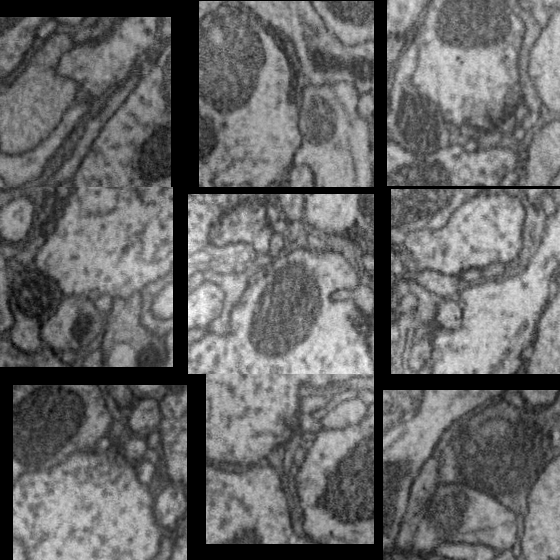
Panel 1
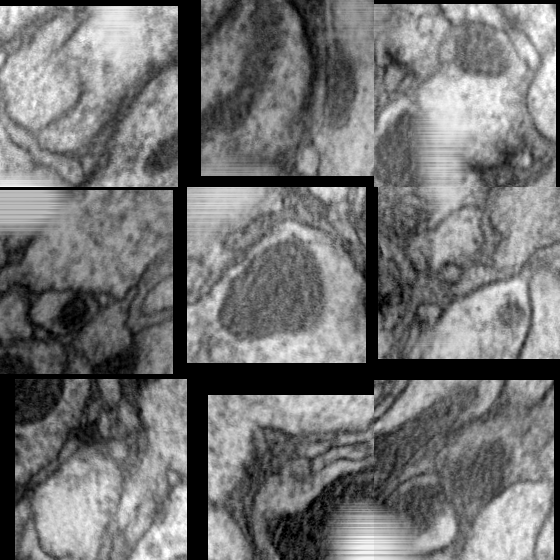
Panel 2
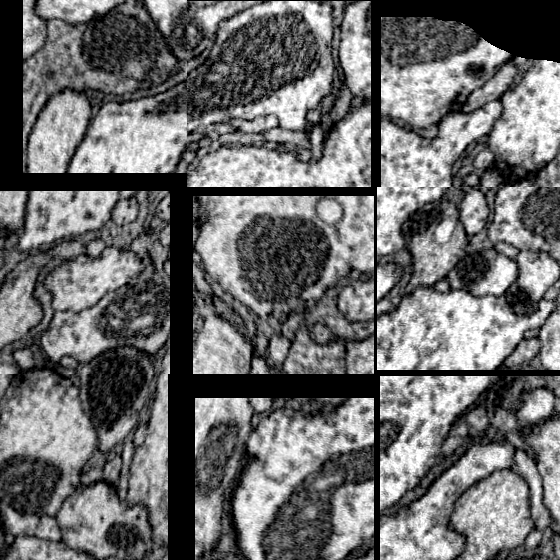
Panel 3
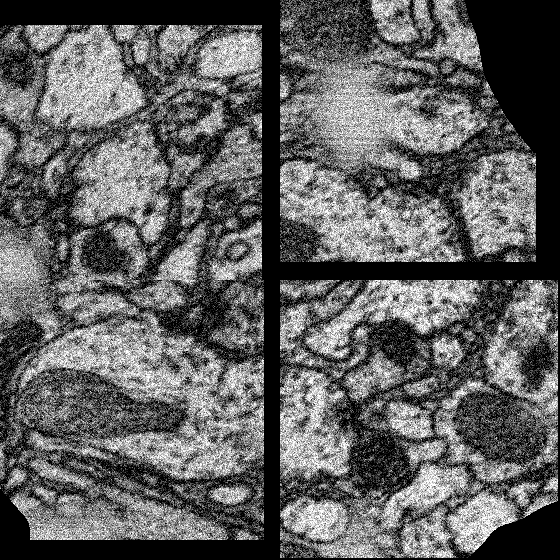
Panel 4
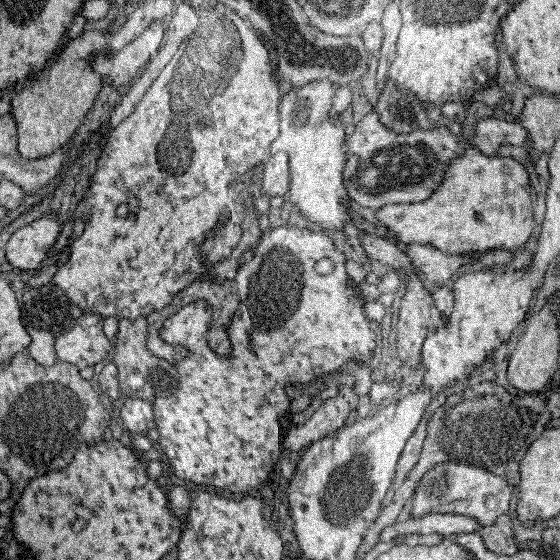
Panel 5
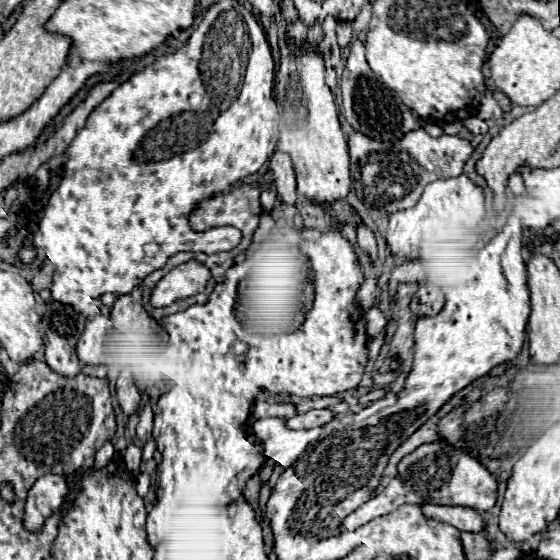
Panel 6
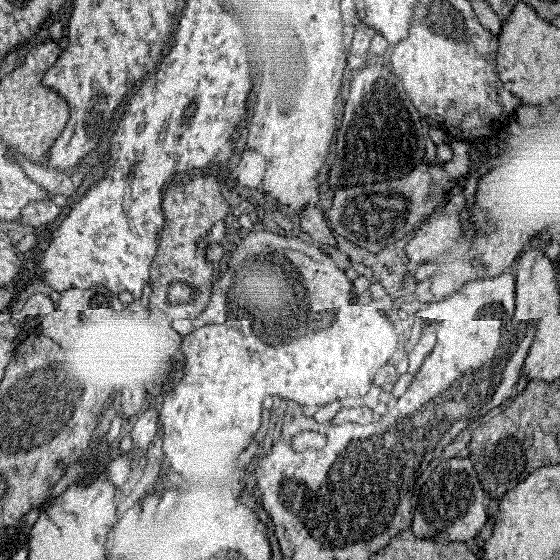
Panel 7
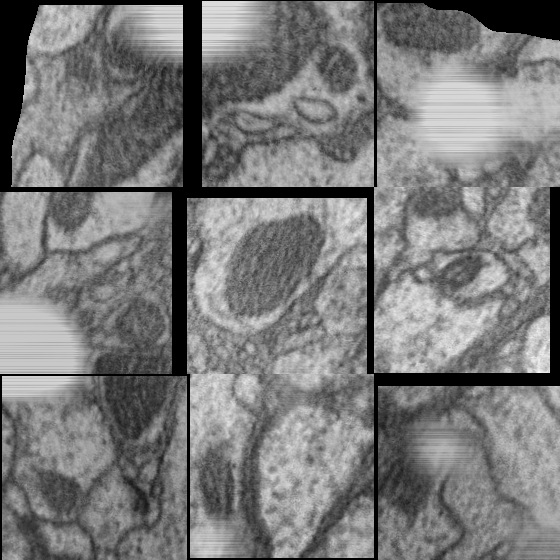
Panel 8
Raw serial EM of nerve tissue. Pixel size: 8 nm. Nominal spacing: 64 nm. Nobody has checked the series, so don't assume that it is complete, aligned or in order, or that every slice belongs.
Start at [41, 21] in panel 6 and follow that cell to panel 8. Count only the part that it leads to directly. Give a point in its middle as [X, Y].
[487, 519]

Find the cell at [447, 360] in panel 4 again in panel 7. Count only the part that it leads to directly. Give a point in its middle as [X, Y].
[145, 431]

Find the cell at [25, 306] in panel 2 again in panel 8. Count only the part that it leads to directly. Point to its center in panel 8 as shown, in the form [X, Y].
[538, 253]

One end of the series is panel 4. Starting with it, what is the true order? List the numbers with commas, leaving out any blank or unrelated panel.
4, 5, 1, 6, 3, 2, 7, 8

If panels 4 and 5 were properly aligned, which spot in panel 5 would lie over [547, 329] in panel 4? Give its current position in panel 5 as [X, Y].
[129, 509]

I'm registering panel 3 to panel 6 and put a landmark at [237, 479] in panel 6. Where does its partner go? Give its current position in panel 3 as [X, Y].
[352, 119]

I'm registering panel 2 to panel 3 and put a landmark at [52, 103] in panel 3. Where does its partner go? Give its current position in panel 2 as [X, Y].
[539, 397]

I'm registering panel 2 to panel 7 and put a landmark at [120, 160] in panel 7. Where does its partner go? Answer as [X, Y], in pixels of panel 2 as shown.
[143, 150]

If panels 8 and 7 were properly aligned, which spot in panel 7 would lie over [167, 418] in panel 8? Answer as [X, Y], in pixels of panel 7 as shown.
[340, 111]

